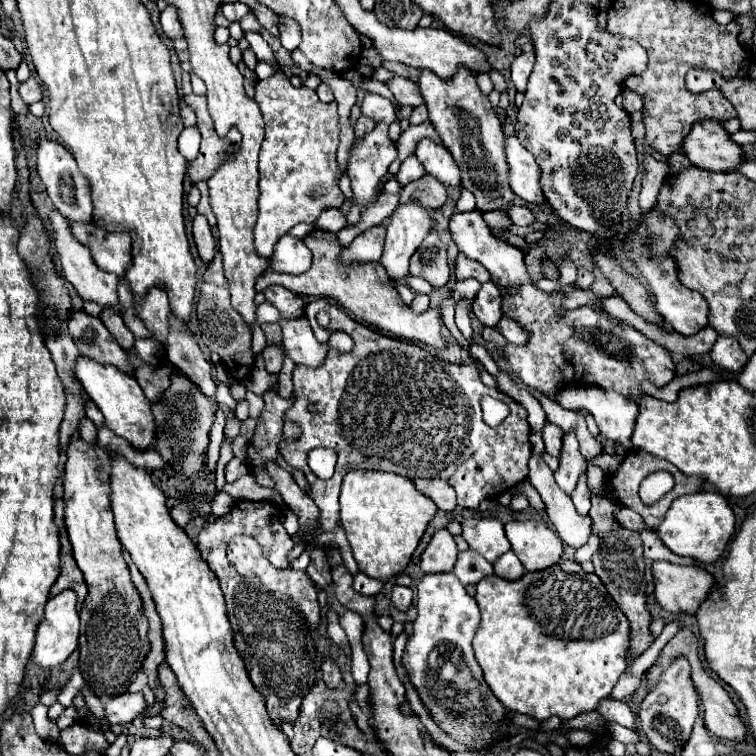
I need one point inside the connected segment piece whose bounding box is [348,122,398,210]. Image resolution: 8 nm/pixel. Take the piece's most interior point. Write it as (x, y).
(371, 156)

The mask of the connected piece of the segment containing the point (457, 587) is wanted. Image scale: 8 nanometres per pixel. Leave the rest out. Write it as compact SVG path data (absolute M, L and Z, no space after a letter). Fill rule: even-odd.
M442 572L424 574L418 580L416 606L418 618L414 620L414 636L406 644L402 666L416 686L422 704L440 728L464 746L482 750L494 740L496 730L502 736L506 734L506 708L484 682L472 652L472 638L480 626L478 604L452 572Z

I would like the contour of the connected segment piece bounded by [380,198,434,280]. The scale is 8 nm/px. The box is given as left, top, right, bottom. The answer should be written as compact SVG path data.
M412 198L396 208L386 228L386 244L380 260L392 280L408 276L408 260L432 228L430 210L420 200Z

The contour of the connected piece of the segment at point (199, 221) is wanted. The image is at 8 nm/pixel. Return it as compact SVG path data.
M196 214L192 234L194 234L194 240L196 240L198 254L200 254L202 262L208 264L208 262L212 260L212 256L216 254L216 242L214 242L214 238L212 238L210 224L208 224L208 220L206 220L204 214Z

